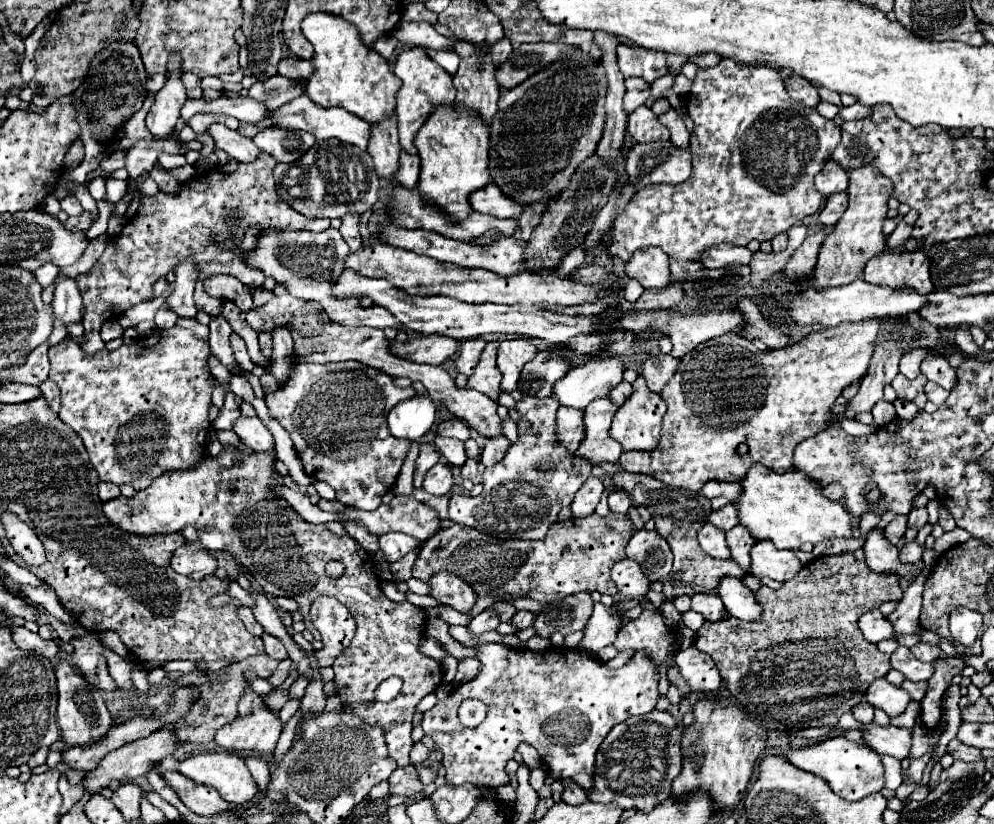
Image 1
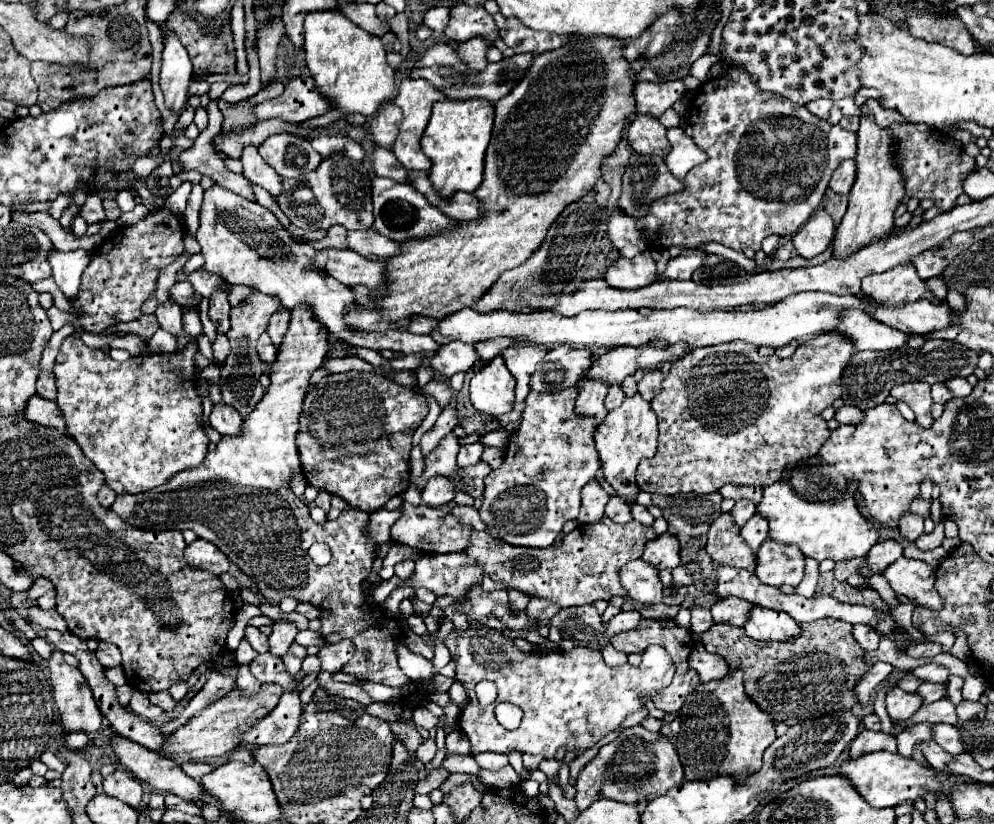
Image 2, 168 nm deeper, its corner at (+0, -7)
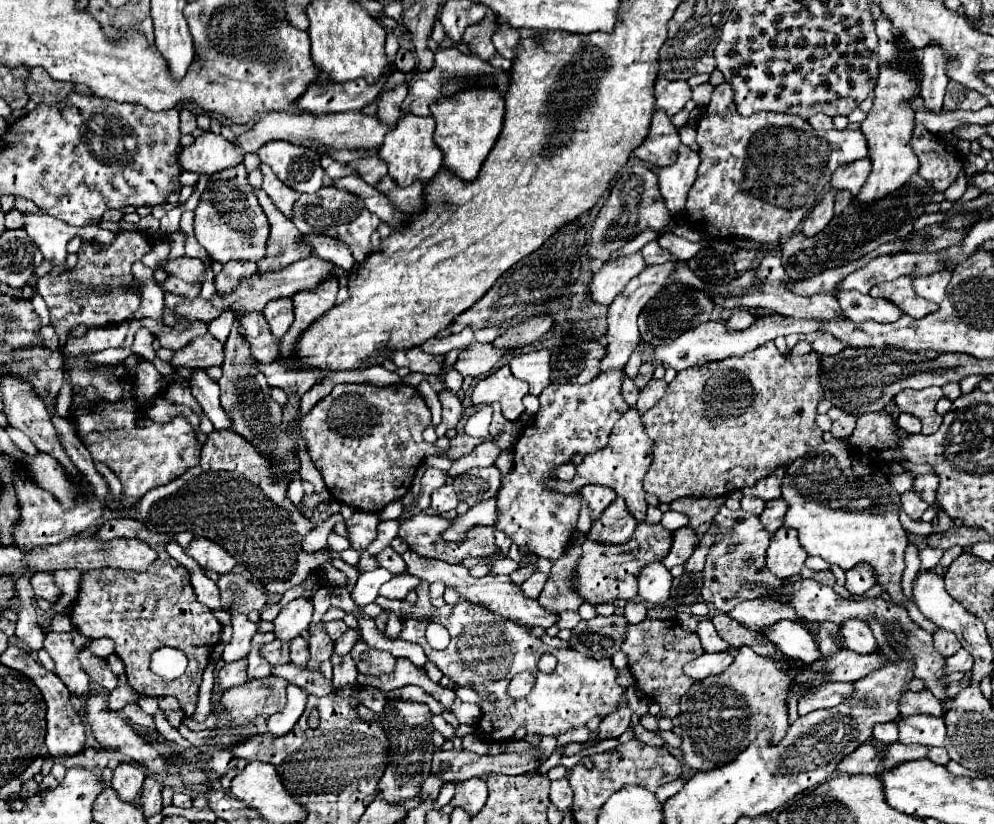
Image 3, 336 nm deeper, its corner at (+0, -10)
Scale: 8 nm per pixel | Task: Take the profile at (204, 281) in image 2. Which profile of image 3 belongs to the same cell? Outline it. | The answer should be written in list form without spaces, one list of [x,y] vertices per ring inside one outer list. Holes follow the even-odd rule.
[[[187,255],[173,259],[173,261],[159,261],[159,265],[163,265],[163,269],[187,283],[203,283],[205,279],[205,265],[201,259],[191,259]]]

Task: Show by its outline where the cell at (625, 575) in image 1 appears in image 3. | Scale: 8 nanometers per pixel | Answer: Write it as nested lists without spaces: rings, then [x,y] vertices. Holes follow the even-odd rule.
[[[655,561],[649,563],[639,571],[637,577],[637,587],[639,587],[639,597],[651,605],[663,605],[669,599],[669,589],[671,589],[671,573],[663,563]]]

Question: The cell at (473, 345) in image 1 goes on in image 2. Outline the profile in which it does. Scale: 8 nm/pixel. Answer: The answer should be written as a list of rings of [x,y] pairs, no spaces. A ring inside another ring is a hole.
[[[499,338],[499,340],[483,340],[483,342],[475,344],[477,354],[479,354],[481,360],[485,360],[485,362],[493,360],[495,356],[499,356],[499,354],[501,354],[505,348],[509,348],[509,346],[513,346],[513,340],[507,340],[507,338]]]

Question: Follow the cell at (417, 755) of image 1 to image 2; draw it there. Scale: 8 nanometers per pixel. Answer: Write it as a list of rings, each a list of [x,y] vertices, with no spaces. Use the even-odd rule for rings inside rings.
[[[425,740],[419,748],[417,748],[417,758],[421,758],[421,762],[431,762],[433,760],[433,756],[435,756],[435,752],[437,752],[437,746],[435,746],[435,740]]]

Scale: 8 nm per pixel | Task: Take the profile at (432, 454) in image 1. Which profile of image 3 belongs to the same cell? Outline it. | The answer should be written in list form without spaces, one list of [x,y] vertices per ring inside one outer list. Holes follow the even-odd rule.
[[[443,391],[439,395],[439,399],[441,399],[441,405],[443,405],[443,419],[437,425],[437,435],[445,435],[447,429],[453,429],[459,423],[461,415],[463,415],[463,407],[461,407],[459,397],[451,391]]]

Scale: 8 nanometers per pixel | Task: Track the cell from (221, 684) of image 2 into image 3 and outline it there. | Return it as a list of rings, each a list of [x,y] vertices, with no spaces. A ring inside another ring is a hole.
[[[247,659],[235,661],[235,663],[225,663],[219,671],[217,671],[217,683],[219,683],[219,693],[231,689],[231,687],[239,687],[247,681]]]

